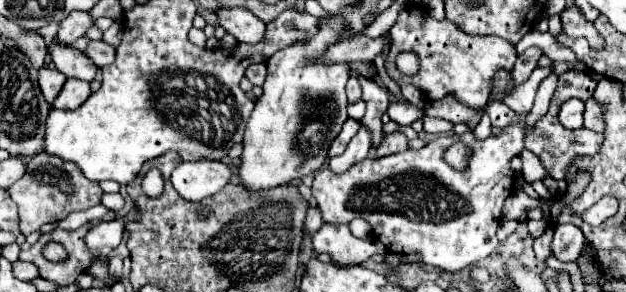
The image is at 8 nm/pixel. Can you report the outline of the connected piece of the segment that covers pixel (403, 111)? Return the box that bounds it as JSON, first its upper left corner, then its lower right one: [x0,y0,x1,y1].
[389,103,425,125]

